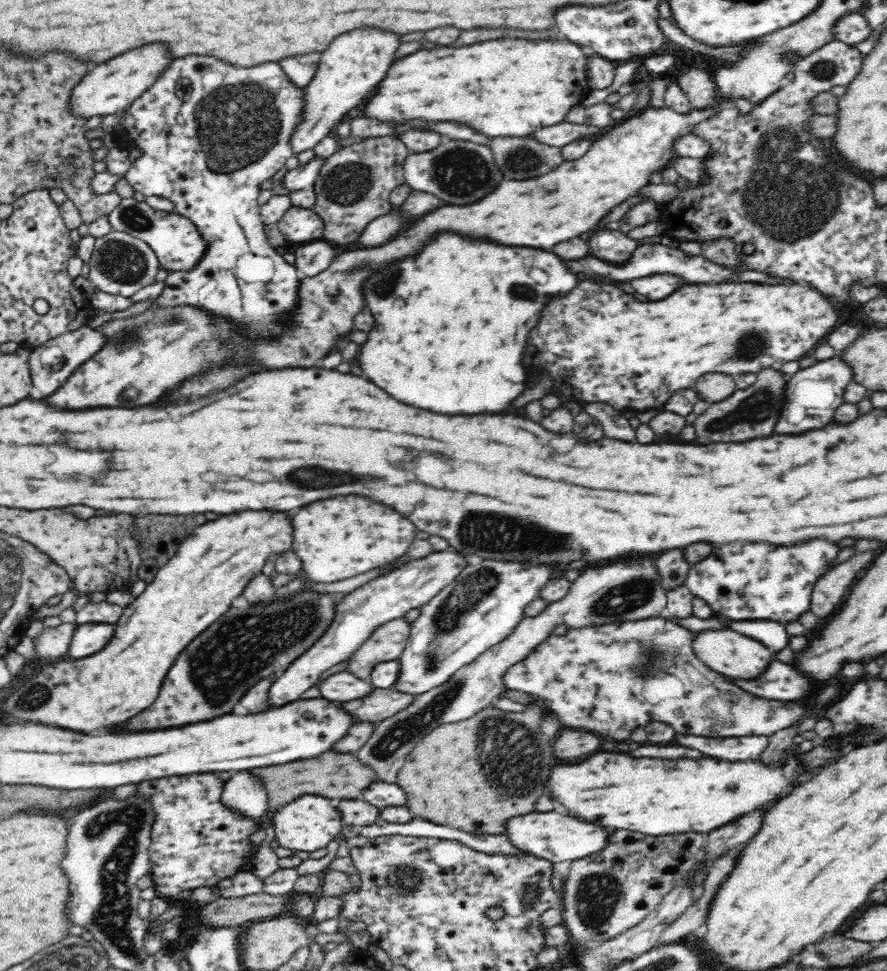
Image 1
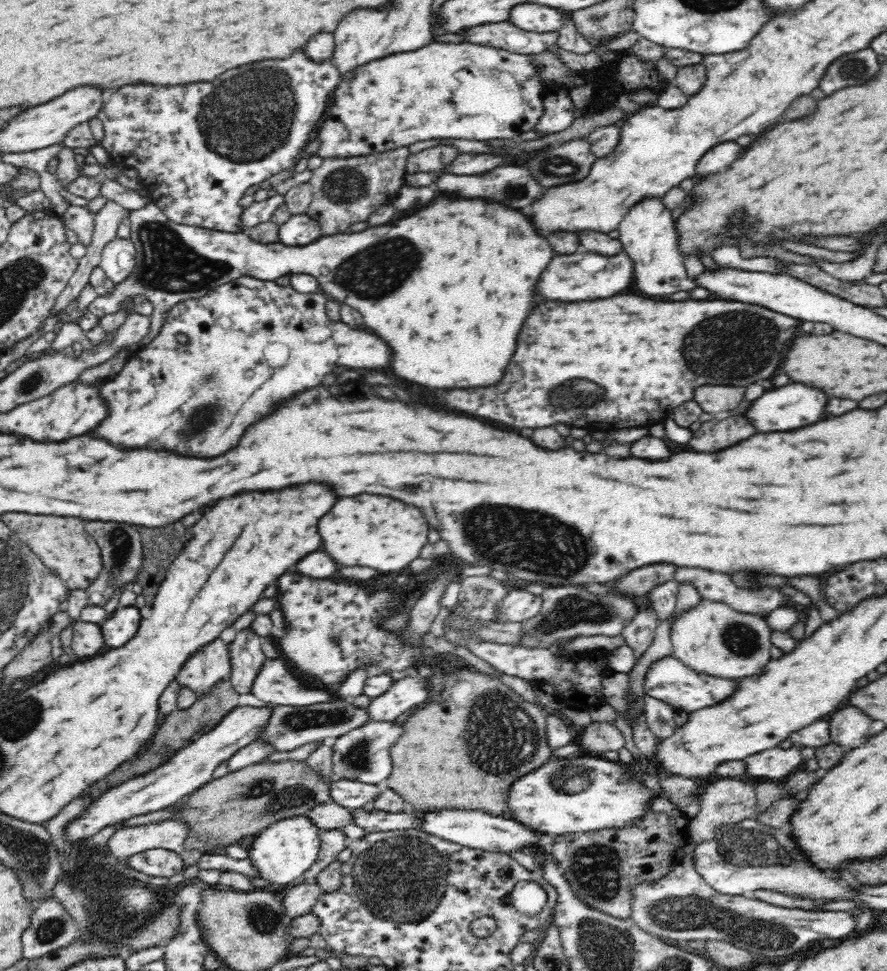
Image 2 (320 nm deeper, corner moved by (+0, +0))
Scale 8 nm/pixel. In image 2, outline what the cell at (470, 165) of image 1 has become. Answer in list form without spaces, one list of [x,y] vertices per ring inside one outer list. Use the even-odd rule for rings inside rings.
[[[500,166],[500,168],[494,168],[486,174],[480,174],[480,176],[466,176],[460,184],[458,184],[458,176],[454,174],[444,174],[436,186],[442,190],[442,192],[450,192],[450,194],[456,194],[456,196],[462,196],[462,198],[484,198],[484,200],[490,200],[490,202],[500,202],[500,204],[506,204],[506,206],[514,206],[514,208],[524,208],[524,206],[530,206],[536,198],[540,198],[544,194],[544,188],[534,180],[534,176],[526,170],[526,168],[518,168],[518,166]]]

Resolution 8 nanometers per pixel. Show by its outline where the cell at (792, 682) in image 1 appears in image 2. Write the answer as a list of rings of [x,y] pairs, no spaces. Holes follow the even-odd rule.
[[[673,655],[657,659],[652,662],[646,670],[644,680],[644,692],[646,696],[661,700],[669,704],[674,710],[680,708],[684,712],[694,712],[706,706],[714,706],[728,698],[736,690],[737,682],[734,680],[724,680],[708,676],[708,674],[698,674],[692,668],[686,666],[682,661],[674,658]]]

